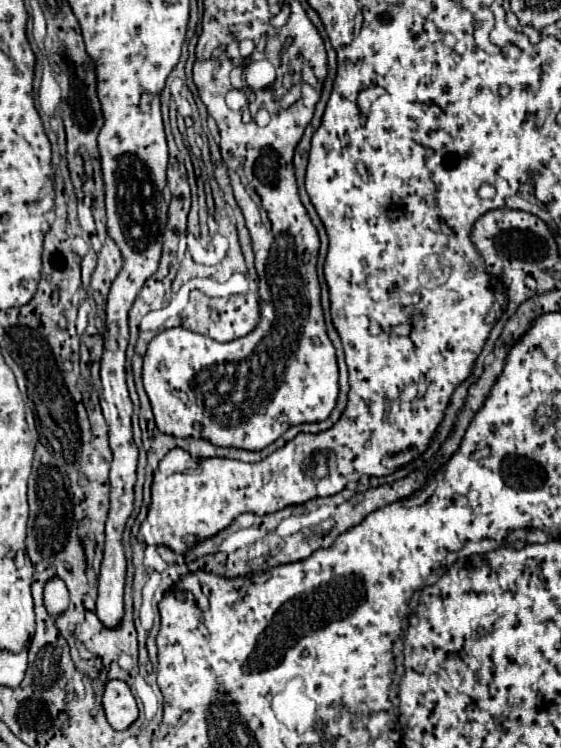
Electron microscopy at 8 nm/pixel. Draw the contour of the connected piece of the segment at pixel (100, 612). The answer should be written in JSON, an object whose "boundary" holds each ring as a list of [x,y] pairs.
{"boundary":[[[106,524],[104,560],[98,578],[96,616],[106,628],[120,626],[124,618],[124,578],[126,560],[122,550],[122,532],[126,524]]]}

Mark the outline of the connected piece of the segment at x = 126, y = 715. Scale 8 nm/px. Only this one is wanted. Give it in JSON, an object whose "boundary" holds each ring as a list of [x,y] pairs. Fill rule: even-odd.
{"boundary":[[[110,680],[106,684],[102,704],[104,704],[108,724],[118,732],[128,730],[130,724],[136,722],[138,718],[136,700],[130,692],[130,686],[124,680]]]}

